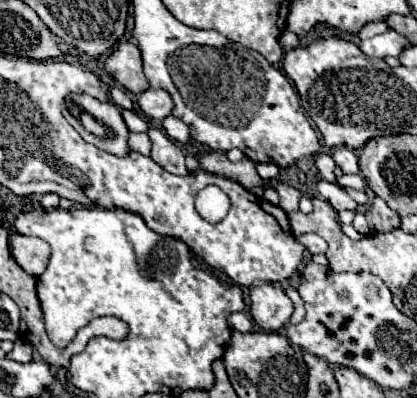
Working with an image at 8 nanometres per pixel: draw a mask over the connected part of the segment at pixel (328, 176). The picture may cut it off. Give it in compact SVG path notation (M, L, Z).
M319 154L319 156L315 158L315 166L319 168L323 180L337 184L337 176L335 176L335 168L337 168L337 164L335 164L335 160L333 160L329 154Z

